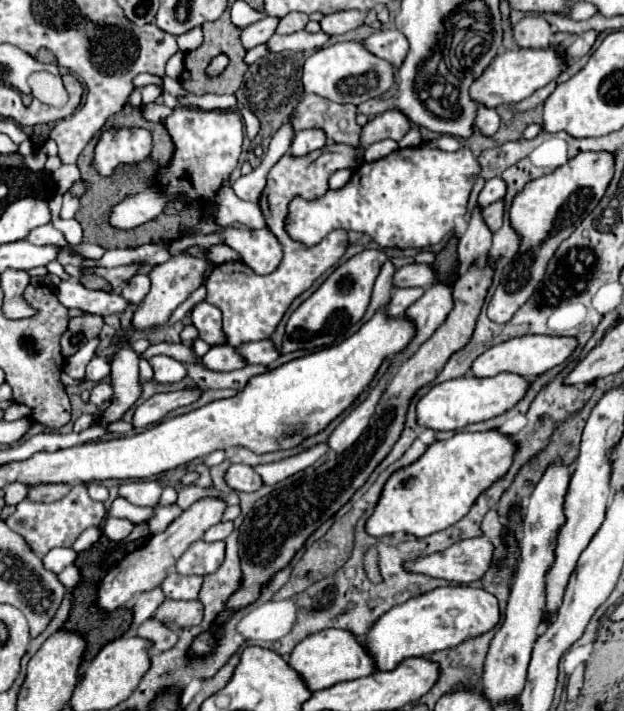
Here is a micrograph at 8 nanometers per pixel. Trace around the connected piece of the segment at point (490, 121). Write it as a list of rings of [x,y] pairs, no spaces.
[[[478,108],[476,126],[478,126],[478,130],[482,130],[482,136],[494,136],[498,126],[500,126],[500,118],[498,118],[496,110],[492,110],[492,108]]]

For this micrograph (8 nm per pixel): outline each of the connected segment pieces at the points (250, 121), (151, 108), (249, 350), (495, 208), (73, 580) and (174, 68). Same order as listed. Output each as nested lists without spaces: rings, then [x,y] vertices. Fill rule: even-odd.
[[[242,109],[240,112],[244,119],[245,134],[250,140],[253,140],[260,130],[260,122],[250,110]]]
[[[156,102],[142,106],[144,118],[146,120],[152,120],[152,122],[164,122],[166,116],[170,116],[170,112],[172,112],[172,108],[168,108],[164,104],[156,104]]]
[[[258,340],[236,346],[236,352],[248,362],[248,364],[270,364],[278,358],[278,350],[270,340]]]
[[[502,200],[490,204],[490,206],[486,206],[482,210],[482,220],[490,228],[490,232],[494,232],[494,230],[498,230],[502,226],[502,216],[504,216],[504,202]]]
[[[72,564],[72,566],[66,566],[60,574],[58,574],[58,580],[68,588],[68,590],[72,590],[78,582],[80,582],[80,570]]]
[[[176,52],[168,64],[166,64],[166,76],[172,78],[172,80],[178,80],[180,74],[182,74],[182,60],[184,60],[184,54],[182,52]]]

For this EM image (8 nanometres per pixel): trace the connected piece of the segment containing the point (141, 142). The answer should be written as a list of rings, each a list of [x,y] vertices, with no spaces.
[[[142,128],[104,130],[92,156],[92,168],[100,176],[112,176],[122,164],[136,166],[150,158],[152,138]]]

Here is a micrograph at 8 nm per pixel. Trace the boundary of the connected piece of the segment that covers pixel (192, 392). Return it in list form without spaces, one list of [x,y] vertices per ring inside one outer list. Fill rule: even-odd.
[[[198,388],[154,394],[152,398],[148,398],[144,404],[140,404],[134,410],[132,424],[134,424],[134,428],[146,428],[146,426],[158,424],[168,412],[172,412],[172,410],[176,410],[180,406],[192,404],[198,396],[200,396],[200,390]]]

